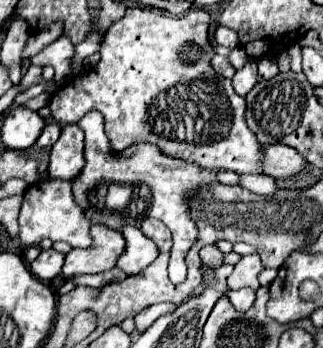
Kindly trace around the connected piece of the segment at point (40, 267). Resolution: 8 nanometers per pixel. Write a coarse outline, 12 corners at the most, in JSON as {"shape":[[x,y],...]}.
{"shape":[[41,251],[29,267],[35,277],[49,281],[61,273],[65,255]]}

